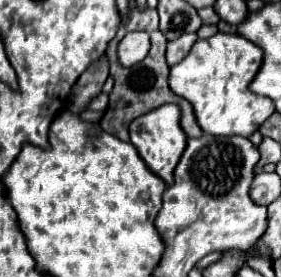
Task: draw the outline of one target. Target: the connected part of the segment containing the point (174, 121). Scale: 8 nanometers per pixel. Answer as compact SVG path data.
M165 105L165 109L155 109L153 113L139 117L131 125L131 143L135 145L137 153L145 161L145 165L155 175L159 175L167 185L175 183L173 171L175 171L175 165L179 163L179 157L181 157L181 153L185 151L185 145L187 145L187 137L183 133L181 125L179 125L179 115L181 113L177 113L177 105Z

